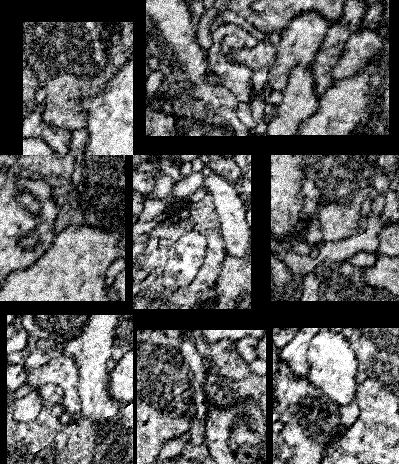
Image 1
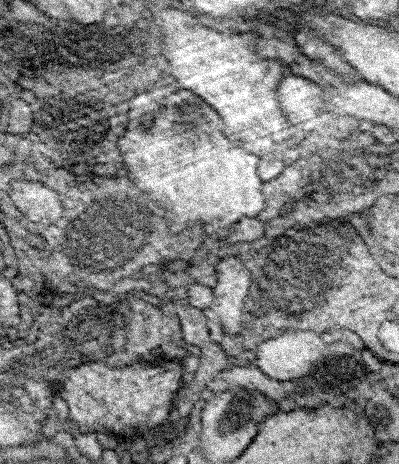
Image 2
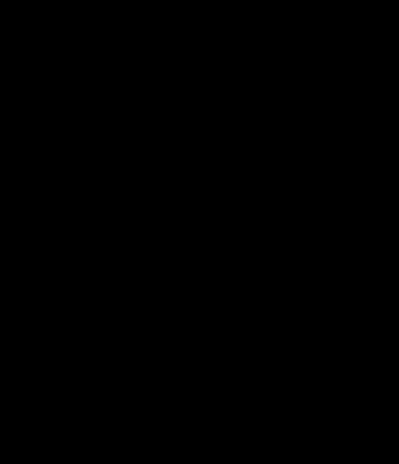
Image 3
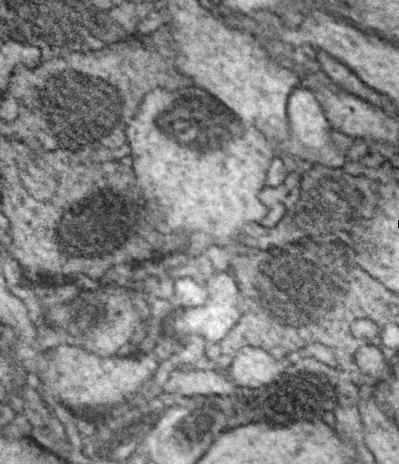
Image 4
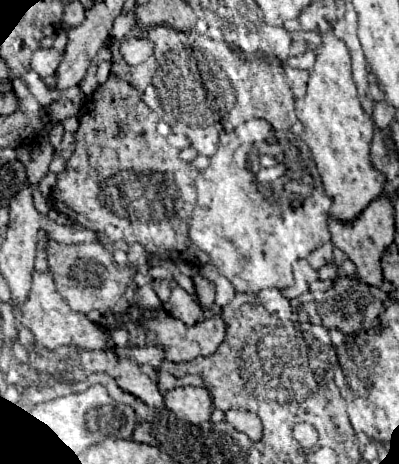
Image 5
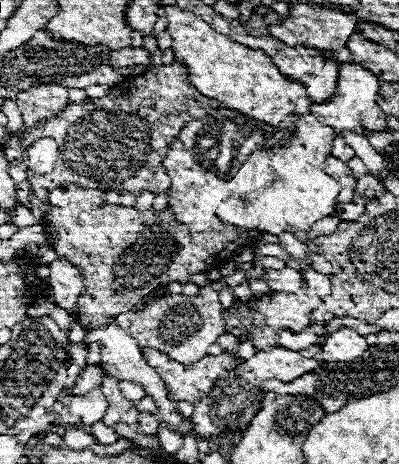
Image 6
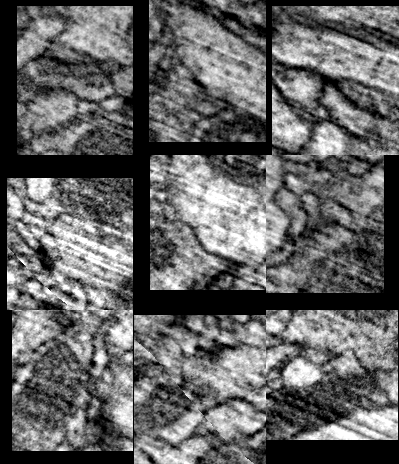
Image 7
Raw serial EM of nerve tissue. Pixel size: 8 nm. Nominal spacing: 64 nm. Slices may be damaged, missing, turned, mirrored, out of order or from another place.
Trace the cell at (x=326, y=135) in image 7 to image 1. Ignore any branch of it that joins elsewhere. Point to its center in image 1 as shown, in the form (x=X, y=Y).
(x=299, y=41)

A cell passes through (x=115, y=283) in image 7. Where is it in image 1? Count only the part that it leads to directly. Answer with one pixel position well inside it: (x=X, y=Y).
(x=59, y=50)

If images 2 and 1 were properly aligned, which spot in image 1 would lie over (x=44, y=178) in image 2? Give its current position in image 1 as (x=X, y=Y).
(x=203, y=269)

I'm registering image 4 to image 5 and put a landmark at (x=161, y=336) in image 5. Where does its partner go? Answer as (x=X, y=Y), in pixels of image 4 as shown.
(x=190, y=330)

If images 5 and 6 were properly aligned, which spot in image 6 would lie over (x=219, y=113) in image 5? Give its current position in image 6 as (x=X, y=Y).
(x=147, y=145)

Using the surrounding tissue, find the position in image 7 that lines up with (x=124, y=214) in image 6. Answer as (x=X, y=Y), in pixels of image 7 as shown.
(x=120, y=246)

